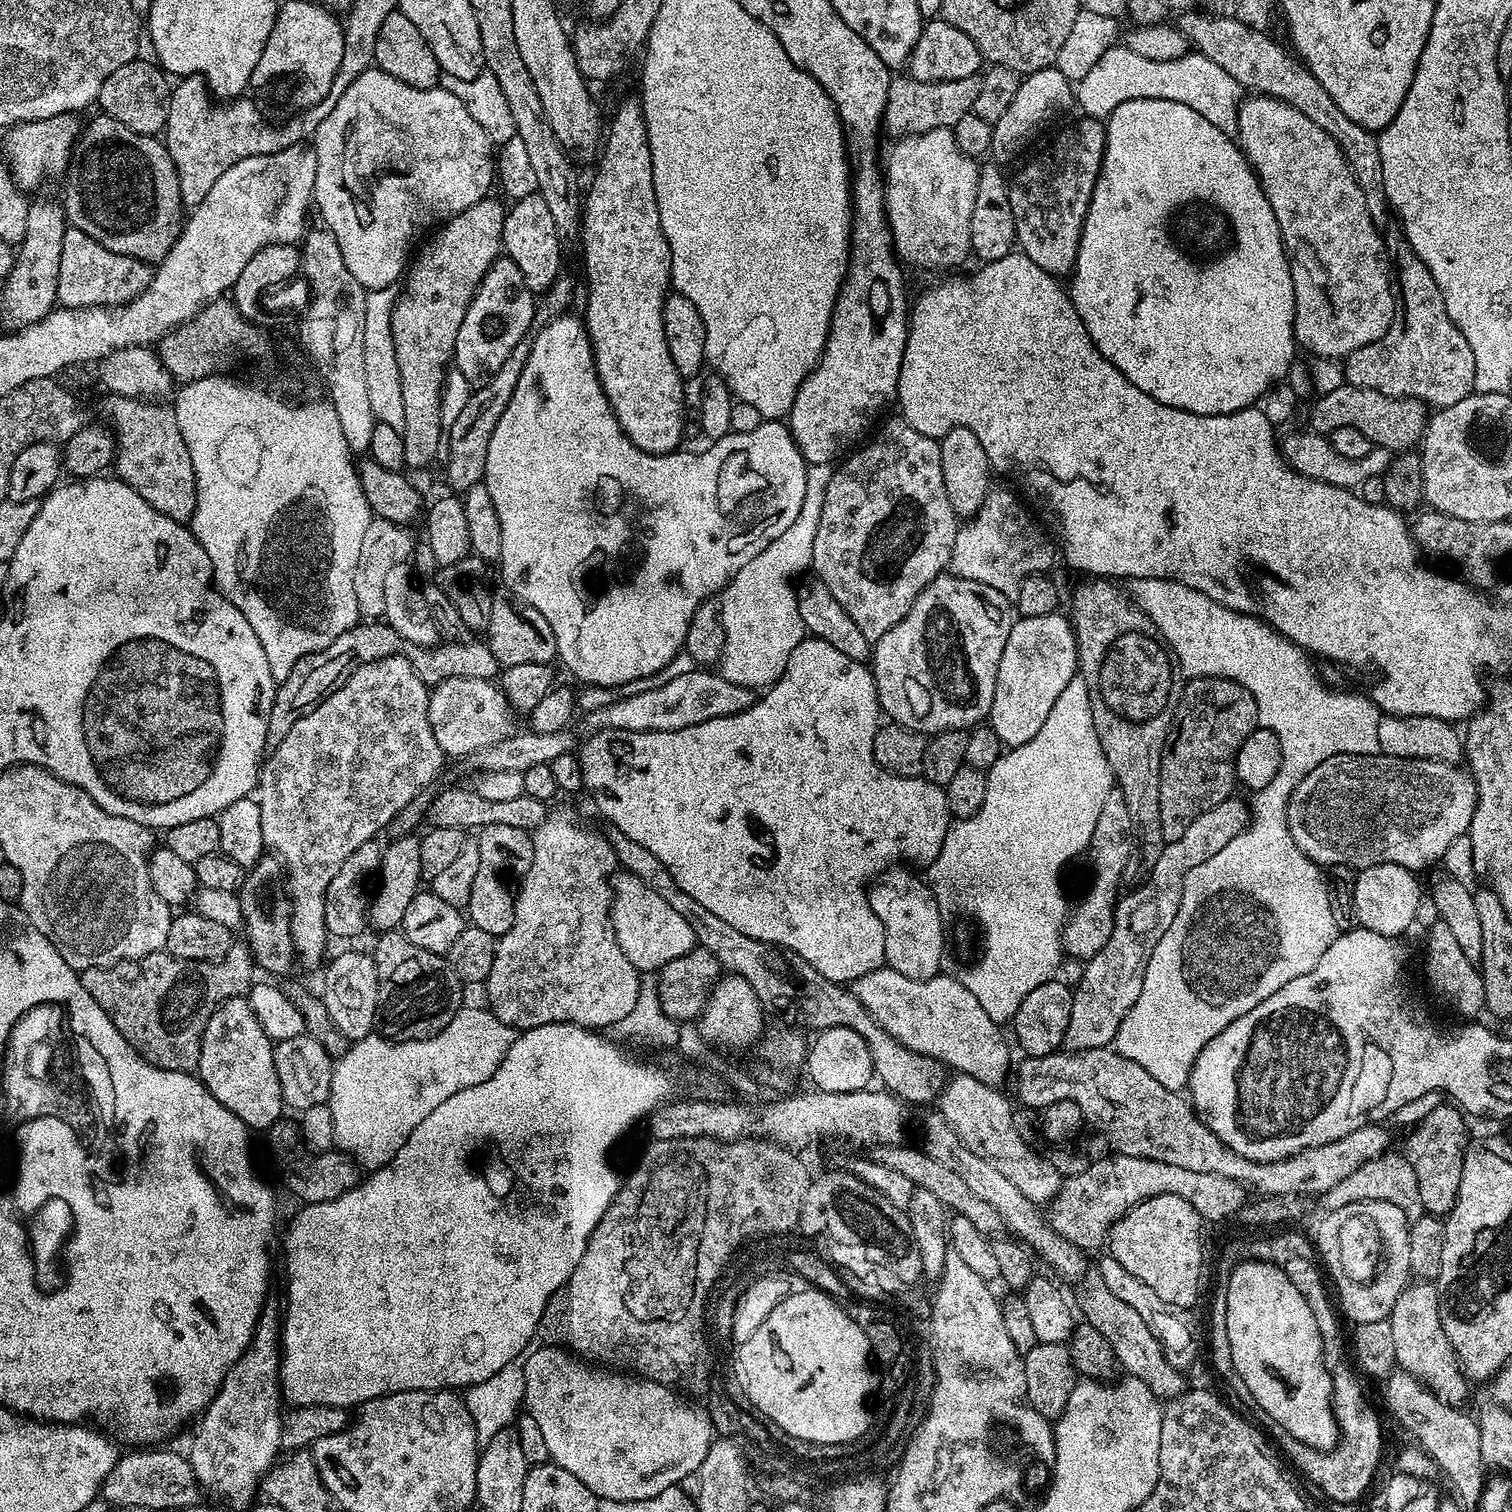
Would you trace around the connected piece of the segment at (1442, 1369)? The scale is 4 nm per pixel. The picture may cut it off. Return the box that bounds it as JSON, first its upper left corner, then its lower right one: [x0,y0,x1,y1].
[1388,1282,1470,1406]

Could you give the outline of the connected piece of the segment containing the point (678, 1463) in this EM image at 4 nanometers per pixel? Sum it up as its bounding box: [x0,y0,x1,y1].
[523,1346,714,1500]

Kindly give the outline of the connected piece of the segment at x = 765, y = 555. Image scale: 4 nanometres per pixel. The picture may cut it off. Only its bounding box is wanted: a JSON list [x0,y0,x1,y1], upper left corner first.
[718,496,822,690]

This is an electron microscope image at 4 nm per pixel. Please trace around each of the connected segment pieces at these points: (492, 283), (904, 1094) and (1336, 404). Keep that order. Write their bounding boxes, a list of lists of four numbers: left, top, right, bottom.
[[452,255,537,386],[784,959,946,1104],[1308,382,1430,454]]

